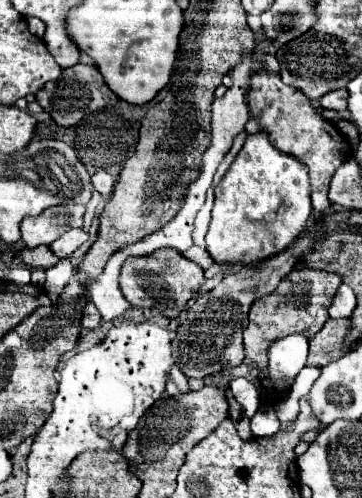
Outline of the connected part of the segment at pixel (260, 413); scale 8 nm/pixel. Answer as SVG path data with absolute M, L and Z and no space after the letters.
M260 407L250 421L254 437L270 437L280 429L280 421L272 407Z

